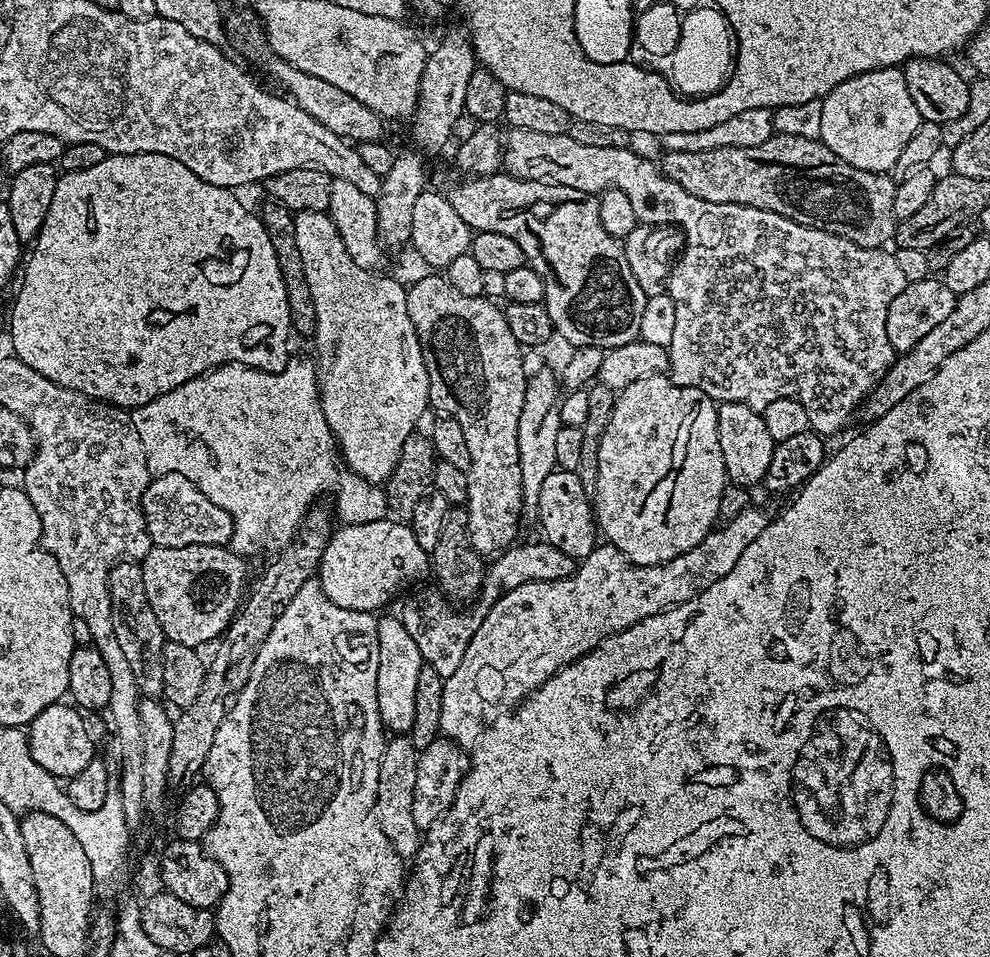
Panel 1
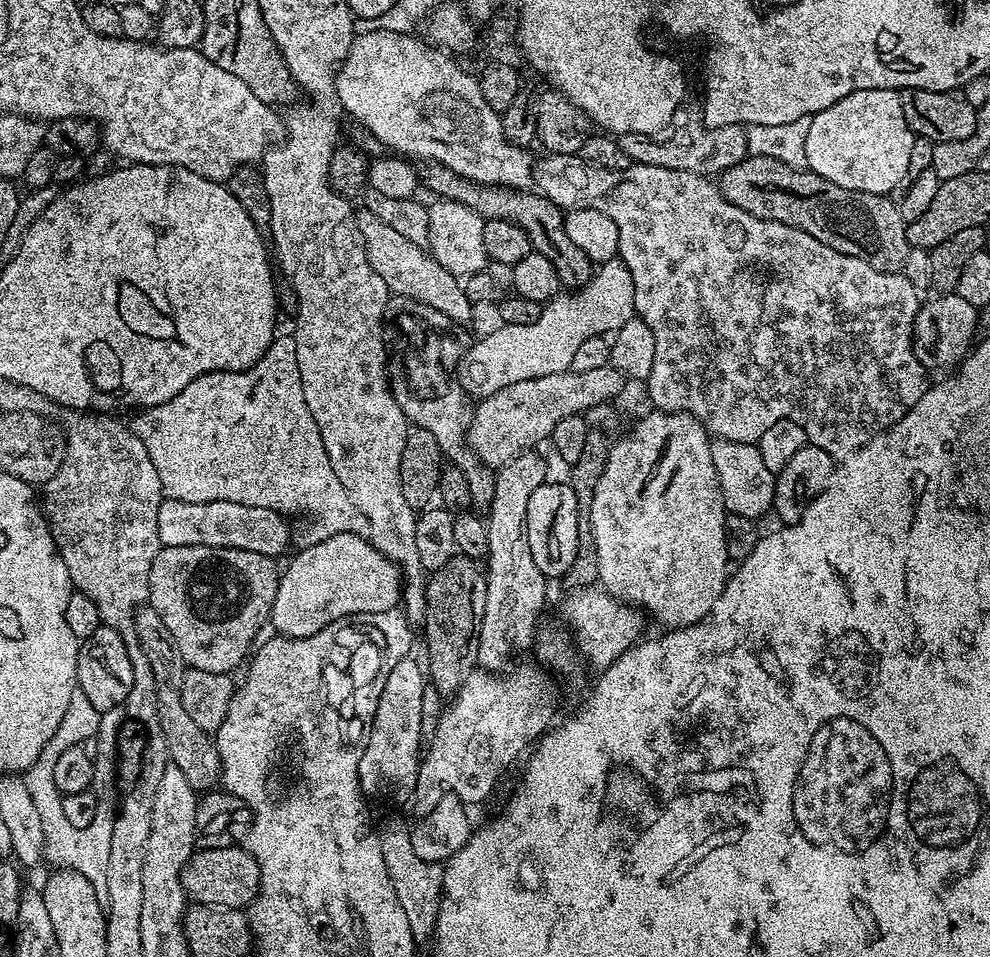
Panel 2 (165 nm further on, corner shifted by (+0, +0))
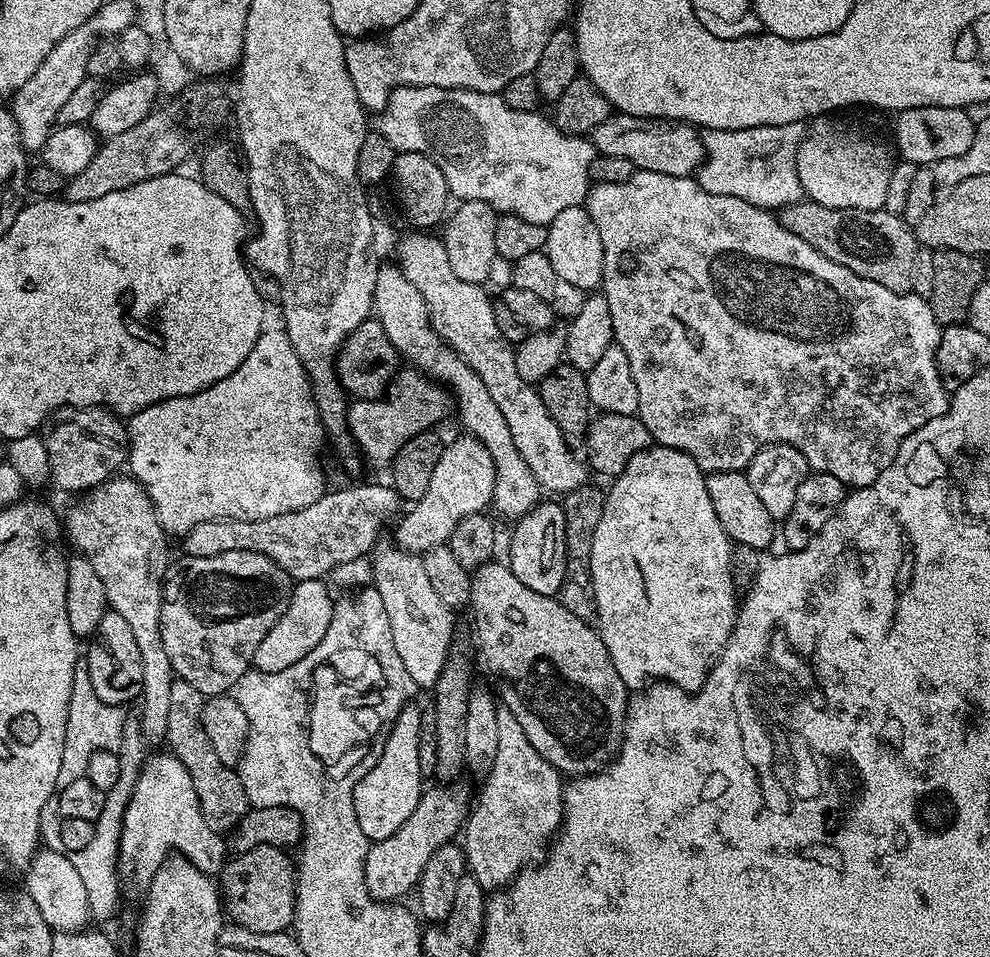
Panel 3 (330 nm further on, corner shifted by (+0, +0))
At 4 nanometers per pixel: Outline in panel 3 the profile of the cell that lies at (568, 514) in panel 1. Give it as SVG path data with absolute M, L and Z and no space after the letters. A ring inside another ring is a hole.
M552 498L541 499L526 515L515 521L512 541L508 544L506 563L525 586L537 594L556 596L566 574L566 518L563 503Z

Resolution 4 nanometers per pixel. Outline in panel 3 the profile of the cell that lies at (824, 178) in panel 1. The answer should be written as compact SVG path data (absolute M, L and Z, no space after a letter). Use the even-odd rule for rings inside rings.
M801 198L796 204L779 209L778 219L790 234L798 234L802 242L810 242L814 250L826 254L834 262L879 282L886 290L907 292L912 287L914 254L918 247L915 231L901 217L878 210L850 210L831 208L818 202Z

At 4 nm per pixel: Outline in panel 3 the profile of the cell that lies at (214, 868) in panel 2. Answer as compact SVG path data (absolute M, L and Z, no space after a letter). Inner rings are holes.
M263 844L232 859L218 873L225 913L235 923L258 934L288 932L296 919L296 866L293 857L285 849Z

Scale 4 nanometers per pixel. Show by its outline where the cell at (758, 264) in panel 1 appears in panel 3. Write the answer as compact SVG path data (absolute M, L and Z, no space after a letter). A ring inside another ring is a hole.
M636 170L633 171L631 178L626 182L593 183L588 189L586 207L590 218L598 228L599 237L602 238L602 250L604 251L602 294L610 306L614 342L622 350L626 350L626 358L630 358L630 374L634 374L634 386L638 386L638 417L648 429L651 439L659 447L677 448L686 454L690 454L690 458L694 458L694 462L698 462L701 472L705 474L710 472L739 472L747 469L749 462L754 458L754 454L758 454L758 450L762 450L766 445L789 444L804 455L811 471L834 474L834 478L838 478L838 482L842 482L849 489L870 486L870 482L874 482L878 478L878 474L882 474L882 470L886 470L886 466L890 466L890 462L894 462L902 442L906 438L910 438L910 434L914 434L914 430L918 430L922 426L926 426L926 422L946 414L950 396L945 389L944 380L940 377L940 371L936 365L936 351L940 345L942 325L934 318L934 310L928 305L925 297L918 296L911 290L907 292L886 290L886 286L881 286L879 282L870 282L870 278L862 278L862 274L854 274L854 270L850 270L846 266L826 258L826 254L814 250L814 246L810 246L810 242L802 242L802 238L798 238L798 234L790 234L790 230L786 230L786 226L782 226L779 219L769 209L759 208L750 202L742 202L742 198L730 198L726 194L710 194L710 190L703 188L699 179L692 176L654 174L653 172Z

